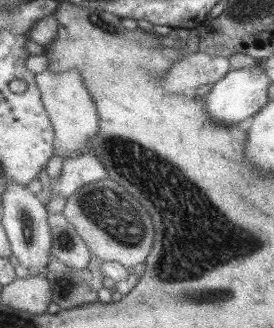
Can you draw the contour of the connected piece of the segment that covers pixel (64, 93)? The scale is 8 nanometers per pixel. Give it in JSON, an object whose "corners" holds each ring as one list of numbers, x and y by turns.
{"corners":[[76,68,64,70,61,74,45,70,34,77,42,92,45,110,54,126,55,146,65,152,65,159,76,157,79,152,75,150,85,148,85,142,98,131,99,124,93,100,85,90,80,72]]}

